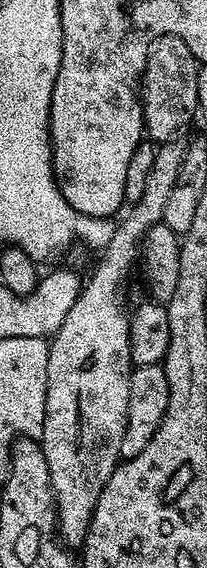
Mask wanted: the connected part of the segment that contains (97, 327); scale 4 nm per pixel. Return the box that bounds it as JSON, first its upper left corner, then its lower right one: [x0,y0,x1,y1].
[40,142,187,547]

